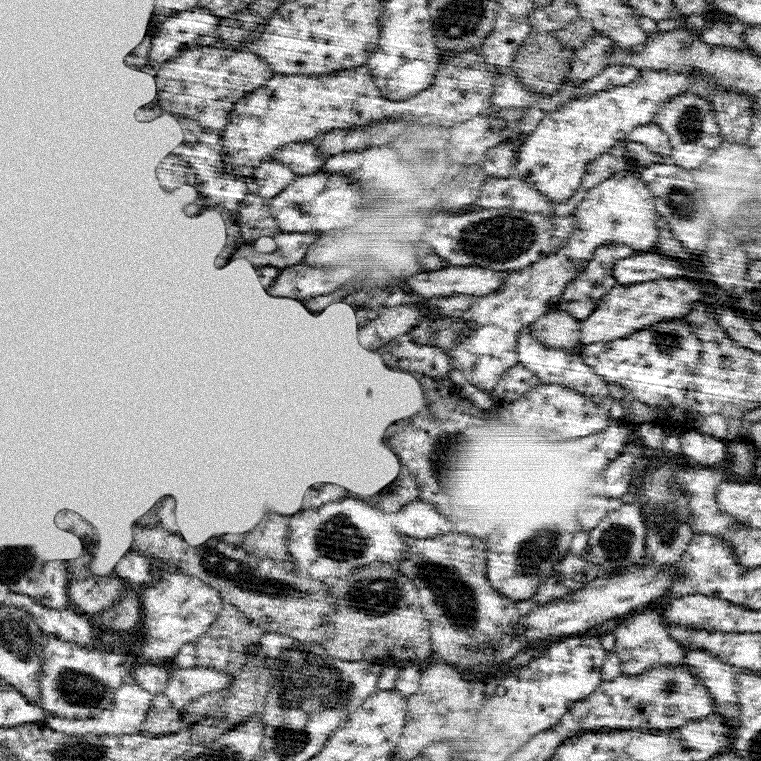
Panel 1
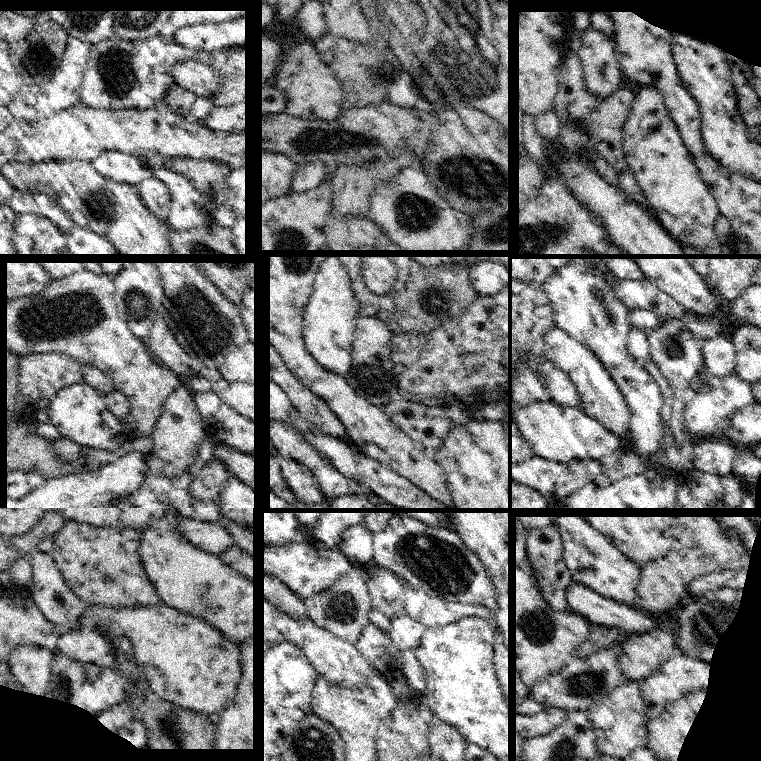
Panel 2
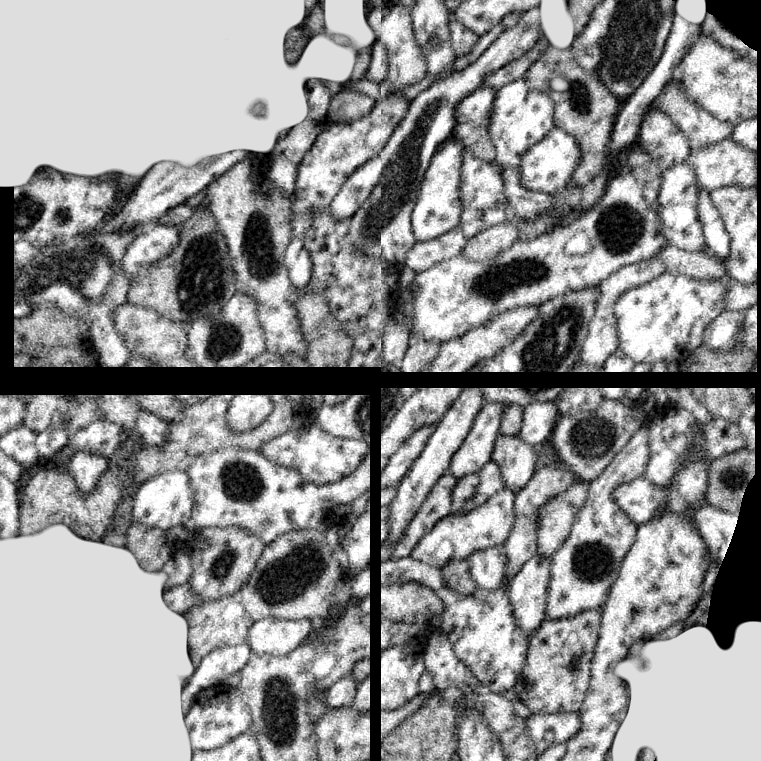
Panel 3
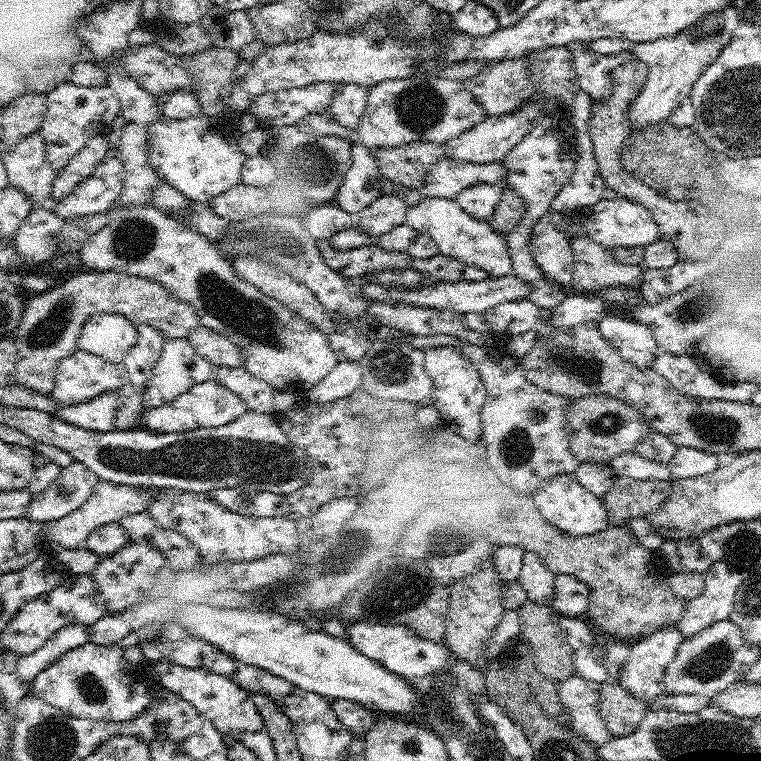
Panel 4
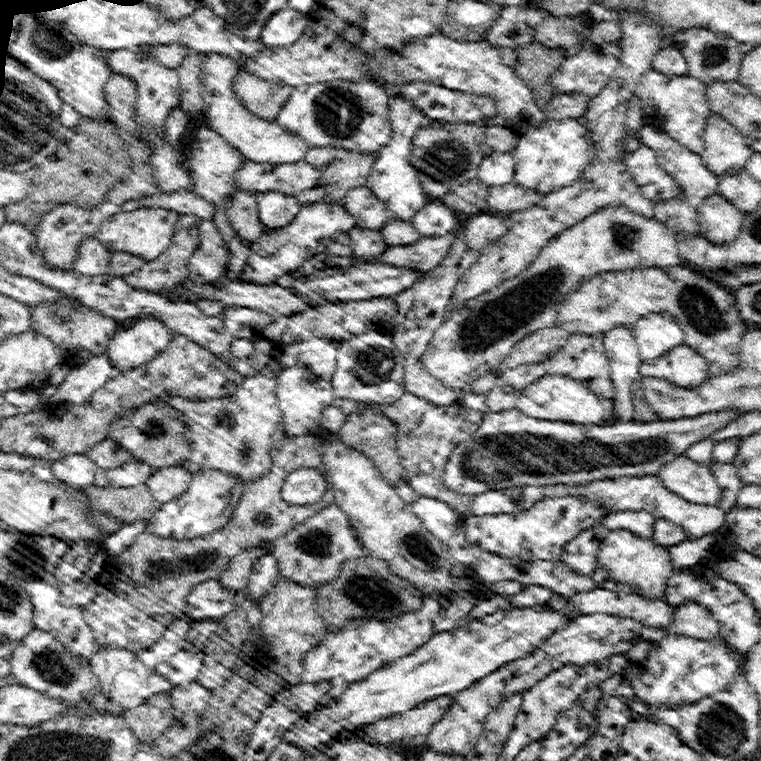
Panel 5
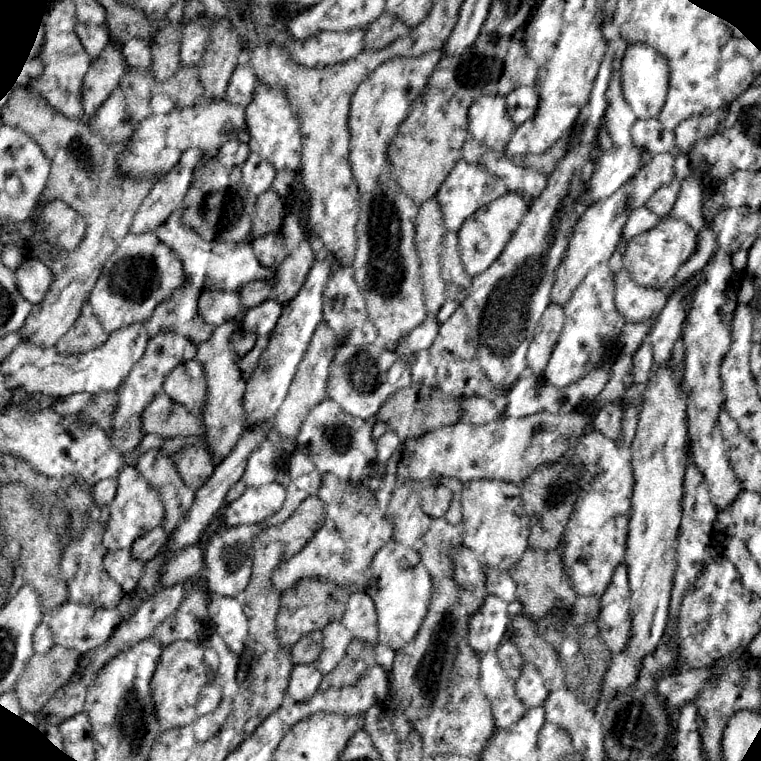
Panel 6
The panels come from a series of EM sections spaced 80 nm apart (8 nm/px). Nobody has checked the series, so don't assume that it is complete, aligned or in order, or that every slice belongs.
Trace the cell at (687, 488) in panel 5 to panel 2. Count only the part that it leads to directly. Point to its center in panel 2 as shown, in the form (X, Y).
(752, 423)

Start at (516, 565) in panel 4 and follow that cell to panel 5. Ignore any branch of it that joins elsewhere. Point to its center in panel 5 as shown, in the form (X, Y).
(264, 573)

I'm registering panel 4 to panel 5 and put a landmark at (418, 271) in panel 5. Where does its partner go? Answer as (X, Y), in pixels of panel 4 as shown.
(339, 272)

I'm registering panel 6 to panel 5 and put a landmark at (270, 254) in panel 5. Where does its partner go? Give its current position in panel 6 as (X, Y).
(215, 411)

